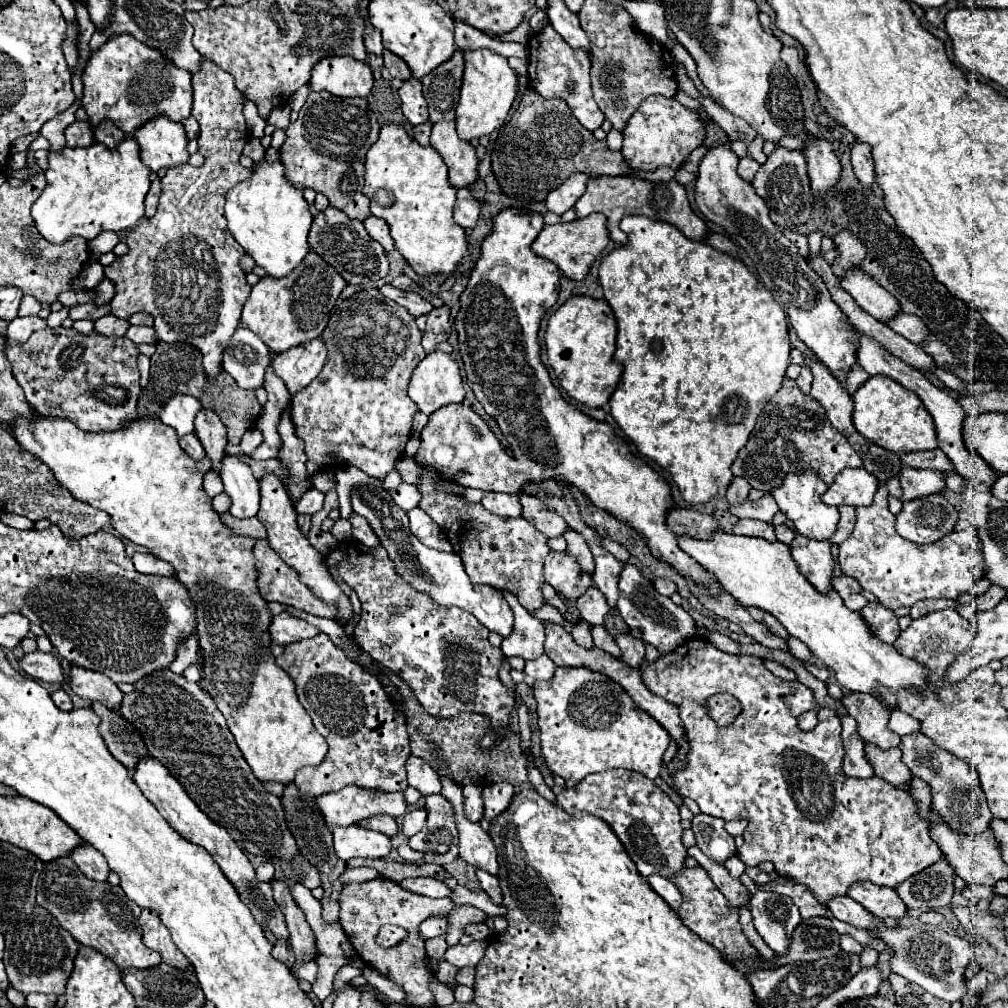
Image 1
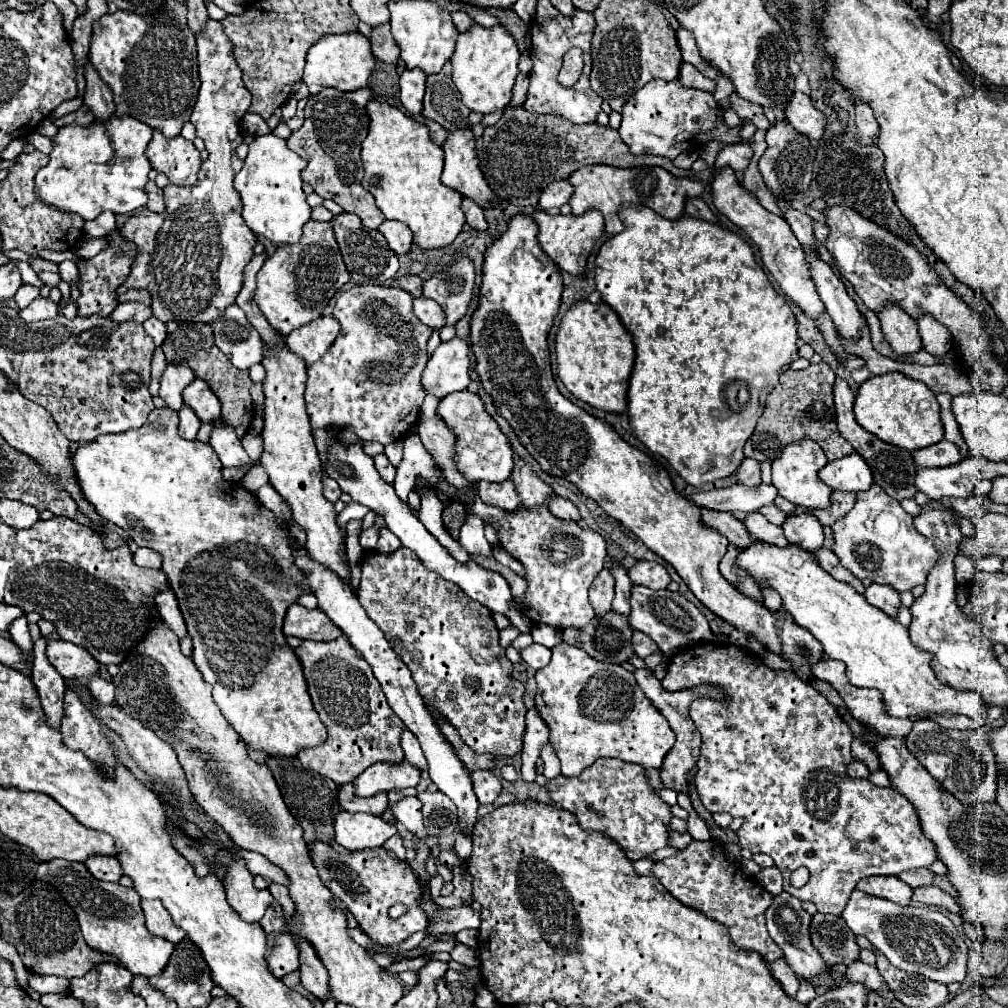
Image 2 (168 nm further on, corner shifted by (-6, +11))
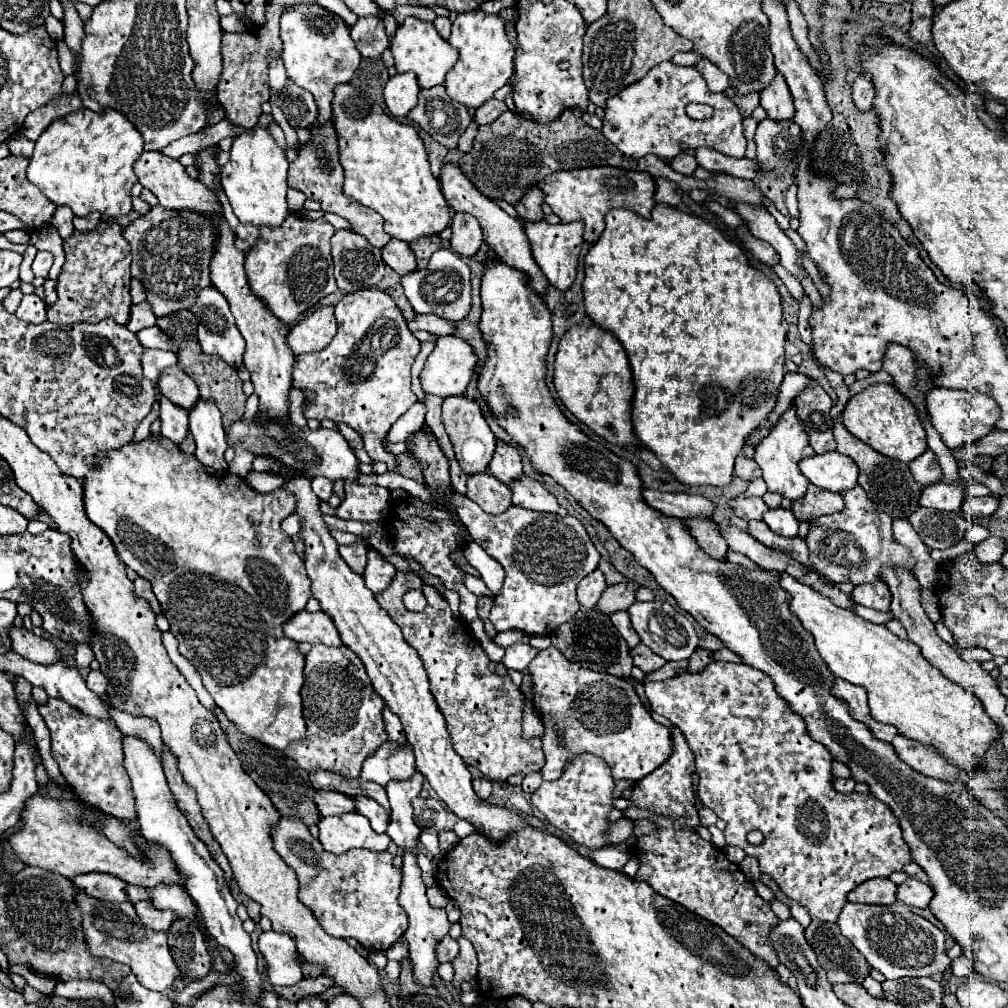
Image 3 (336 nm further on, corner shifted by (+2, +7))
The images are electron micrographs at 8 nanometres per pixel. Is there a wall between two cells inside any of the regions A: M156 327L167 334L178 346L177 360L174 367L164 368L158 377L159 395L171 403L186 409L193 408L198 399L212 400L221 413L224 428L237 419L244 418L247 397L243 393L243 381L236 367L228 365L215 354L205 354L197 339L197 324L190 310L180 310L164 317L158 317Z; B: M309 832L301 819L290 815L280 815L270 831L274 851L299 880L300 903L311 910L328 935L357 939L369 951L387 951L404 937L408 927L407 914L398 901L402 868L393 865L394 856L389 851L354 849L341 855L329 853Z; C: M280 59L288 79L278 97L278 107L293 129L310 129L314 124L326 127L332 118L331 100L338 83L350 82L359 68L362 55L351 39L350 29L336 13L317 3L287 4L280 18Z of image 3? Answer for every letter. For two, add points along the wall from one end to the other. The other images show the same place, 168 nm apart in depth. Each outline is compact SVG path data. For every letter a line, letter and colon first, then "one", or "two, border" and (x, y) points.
A: two, border (176, 365), (194, 382), (198, 388), (200, 398)
B: one
C: two, border (288, 78), (304, 88), (313, 97), (317, 107), (316, 123)

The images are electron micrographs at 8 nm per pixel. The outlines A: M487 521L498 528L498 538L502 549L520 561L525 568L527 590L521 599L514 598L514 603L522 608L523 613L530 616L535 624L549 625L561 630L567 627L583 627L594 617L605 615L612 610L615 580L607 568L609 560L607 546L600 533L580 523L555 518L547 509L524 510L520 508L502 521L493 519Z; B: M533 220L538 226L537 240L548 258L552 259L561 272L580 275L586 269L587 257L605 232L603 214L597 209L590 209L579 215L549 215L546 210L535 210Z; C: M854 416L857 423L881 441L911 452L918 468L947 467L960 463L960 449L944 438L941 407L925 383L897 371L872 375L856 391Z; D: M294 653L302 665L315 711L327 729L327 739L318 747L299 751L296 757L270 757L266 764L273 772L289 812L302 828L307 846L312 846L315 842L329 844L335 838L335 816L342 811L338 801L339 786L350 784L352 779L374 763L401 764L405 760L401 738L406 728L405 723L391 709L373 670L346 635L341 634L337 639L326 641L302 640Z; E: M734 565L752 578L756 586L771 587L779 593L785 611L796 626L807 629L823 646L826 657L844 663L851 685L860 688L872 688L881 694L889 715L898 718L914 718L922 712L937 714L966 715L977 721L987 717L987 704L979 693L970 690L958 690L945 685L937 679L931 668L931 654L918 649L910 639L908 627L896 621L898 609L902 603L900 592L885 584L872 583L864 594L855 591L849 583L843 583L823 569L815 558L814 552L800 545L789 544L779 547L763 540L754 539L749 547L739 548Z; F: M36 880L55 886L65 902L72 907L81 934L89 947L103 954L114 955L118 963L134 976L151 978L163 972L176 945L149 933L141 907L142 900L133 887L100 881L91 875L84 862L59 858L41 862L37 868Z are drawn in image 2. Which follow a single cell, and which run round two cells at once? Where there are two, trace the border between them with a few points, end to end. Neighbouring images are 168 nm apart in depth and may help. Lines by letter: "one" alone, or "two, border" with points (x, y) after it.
A: two, border (606, 567), (592, 580), (587, 591), (588, 600), (596, 615)
B: one
C: two, border (944, 438), (928, 446), (916, 448), (911, 452)
D: two, border (296, 756), (303, 766), (310, 770), (315, 770), (338, 786)
E: two, border (864, 594), (874, 606), (895, 619)
F: one

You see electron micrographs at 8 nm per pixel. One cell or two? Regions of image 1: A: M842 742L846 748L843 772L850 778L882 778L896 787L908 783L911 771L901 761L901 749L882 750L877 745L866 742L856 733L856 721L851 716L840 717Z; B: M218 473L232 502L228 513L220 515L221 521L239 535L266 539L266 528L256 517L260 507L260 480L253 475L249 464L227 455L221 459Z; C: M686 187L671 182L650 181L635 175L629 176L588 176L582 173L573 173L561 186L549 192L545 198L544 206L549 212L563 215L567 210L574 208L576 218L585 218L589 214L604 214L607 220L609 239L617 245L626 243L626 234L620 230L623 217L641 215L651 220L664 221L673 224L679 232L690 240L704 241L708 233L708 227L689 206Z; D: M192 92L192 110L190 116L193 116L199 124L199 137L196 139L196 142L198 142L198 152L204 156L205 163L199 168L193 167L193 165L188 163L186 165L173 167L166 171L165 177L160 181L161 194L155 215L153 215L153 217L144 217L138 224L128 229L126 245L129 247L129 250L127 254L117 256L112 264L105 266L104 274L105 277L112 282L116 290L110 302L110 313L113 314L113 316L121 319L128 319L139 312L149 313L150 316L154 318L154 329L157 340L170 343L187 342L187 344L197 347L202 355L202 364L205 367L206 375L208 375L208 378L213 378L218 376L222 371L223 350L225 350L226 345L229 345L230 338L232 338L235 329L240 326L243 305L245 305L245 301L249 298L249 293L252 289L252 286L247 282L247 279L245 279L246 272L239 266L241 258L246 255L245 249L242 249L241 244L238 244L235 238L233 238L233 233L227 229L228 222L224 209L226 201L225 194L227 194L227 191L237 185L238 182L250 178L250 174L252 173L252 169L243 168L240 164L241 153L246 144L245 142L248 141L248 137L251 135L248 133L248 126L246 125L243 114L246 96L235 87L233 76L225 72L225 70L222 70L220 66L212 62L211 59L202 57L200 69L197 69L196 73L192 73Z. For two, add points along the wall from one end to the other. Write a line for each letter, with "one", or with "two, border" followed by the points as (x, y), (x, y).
A: two, border (864, 741), (864, 757), (872, 767), (874, 776)
B: two, border (227, 513), (240, 518), (255, 517)
C: two, border (592, 177), (586, 182), (584, 192), (573, 204), (574, 207)
D: one

